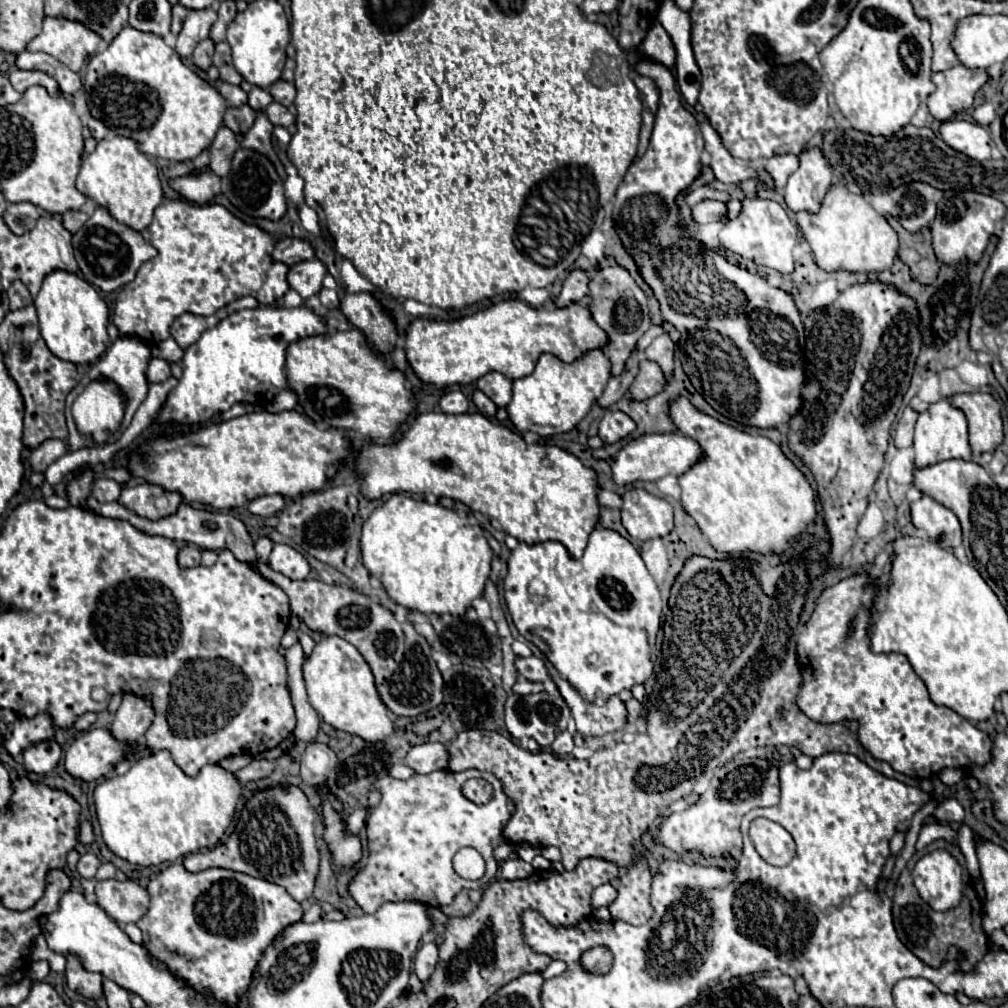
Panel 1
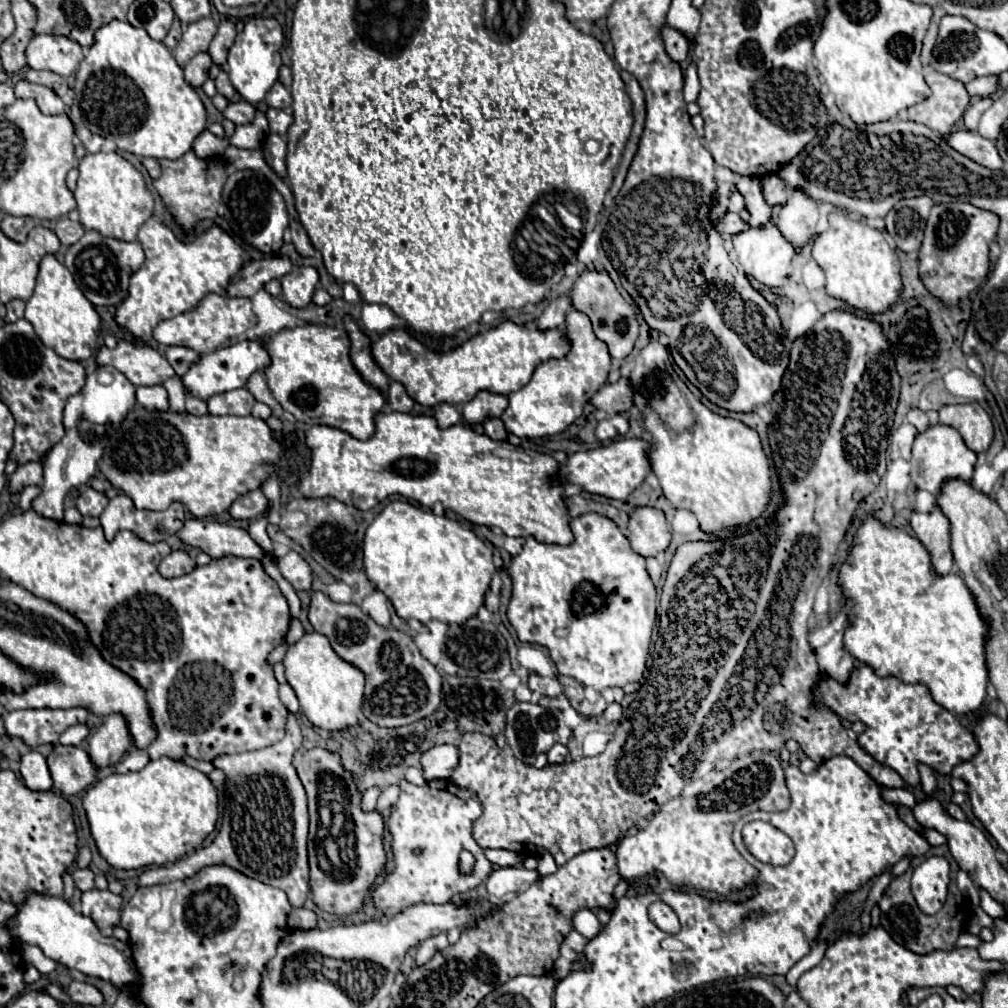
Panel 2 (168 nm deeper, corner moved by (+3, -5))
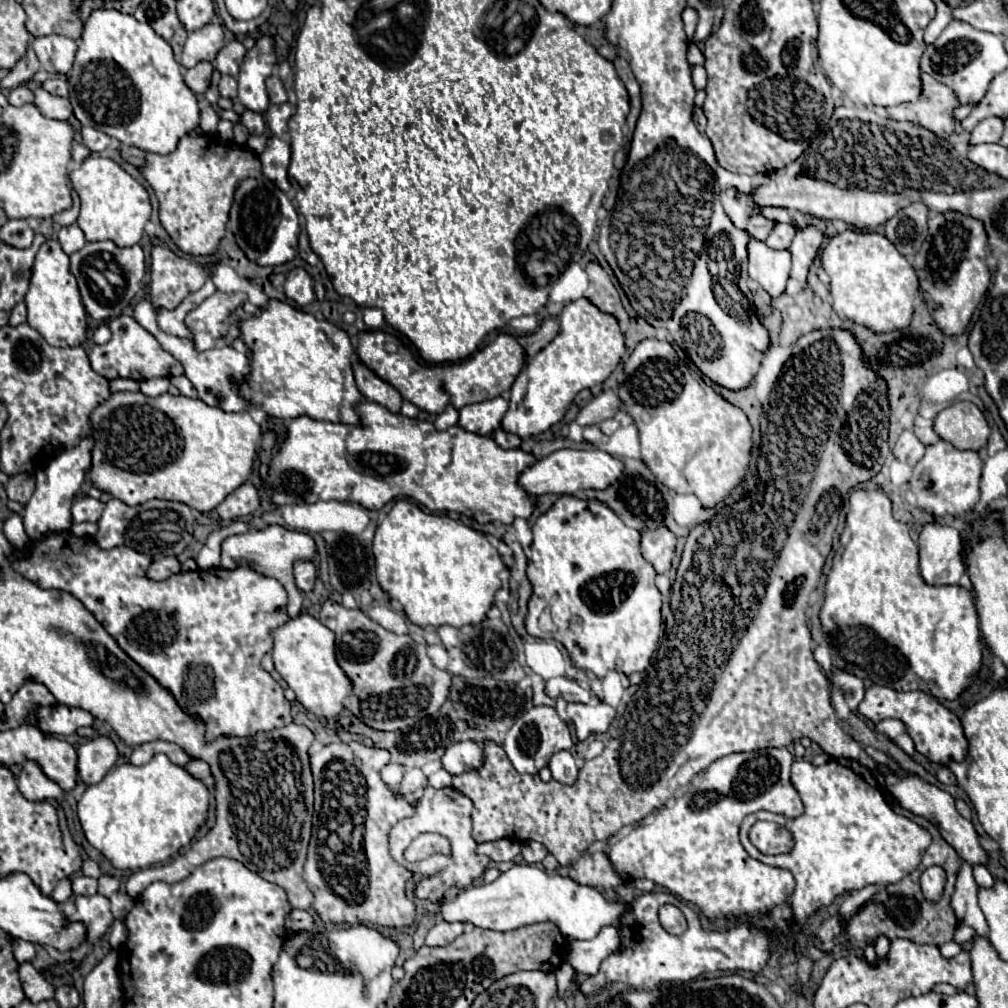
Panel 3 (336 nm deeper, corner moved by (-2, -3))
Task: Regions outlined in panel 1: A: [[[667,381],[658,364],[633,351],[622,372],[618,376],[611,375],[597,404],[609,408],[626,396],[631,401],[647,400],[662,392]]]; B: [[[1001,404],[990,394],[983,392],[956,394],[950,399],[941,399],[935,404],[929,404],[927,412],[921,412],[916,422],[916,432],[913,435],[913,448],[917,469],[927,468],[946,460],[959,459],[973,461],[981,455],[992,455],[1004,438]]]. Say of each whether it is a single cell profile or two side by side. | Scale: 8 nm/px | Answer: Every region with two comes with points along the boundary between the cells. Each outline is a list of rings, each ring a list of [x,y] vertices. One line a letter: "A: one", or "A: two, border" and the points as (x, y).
A: two, border (639, 356), (638, 368), (626, 388), (628, 395)
B: two, border (949, 399), (949, 402), (959, 409), (965, 417), (970, 449), (975, 458)

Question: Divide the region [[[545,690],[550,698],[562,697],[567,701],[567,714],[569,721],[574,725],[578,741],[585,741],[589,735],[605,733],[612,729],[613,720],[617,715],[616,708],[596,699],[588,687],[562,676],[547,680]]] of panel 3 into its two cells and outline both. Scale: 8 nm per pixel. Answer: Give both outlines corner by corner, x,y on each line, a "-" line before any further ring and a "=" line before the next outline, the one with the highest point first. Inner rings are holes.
554,677
545,682
545,690
550,698
562,697
567,703
591,704
595,695
586,686
579,685
575,680
565,677
=
595,699
591,704
569,703
567,706
569,721
574,725
576,739
582,742
589,735
605,733
612,729
616,708

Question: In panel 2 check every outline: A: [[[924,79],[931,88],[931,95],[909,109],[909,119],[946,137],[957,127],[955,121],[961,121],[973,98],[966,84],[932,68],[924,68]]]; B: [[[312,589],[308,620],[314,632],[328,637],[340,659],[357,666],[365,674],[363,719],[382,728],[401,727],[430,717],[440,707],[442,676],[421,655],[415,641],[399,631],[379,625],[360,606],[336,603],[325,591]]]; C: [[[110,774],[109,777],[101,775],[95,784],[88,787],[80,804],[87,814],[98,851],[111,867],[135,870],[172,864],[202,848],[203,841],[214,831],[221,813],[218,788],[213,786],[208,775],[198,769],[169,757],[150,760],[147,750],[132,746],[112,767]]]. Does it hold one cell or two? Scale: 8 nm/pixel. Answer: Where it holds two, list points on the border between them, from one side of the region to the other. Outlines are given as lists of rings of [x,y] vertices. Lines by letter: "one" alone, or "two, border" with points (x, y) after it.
A: one
B: one
C: two, border (149, 759), (144, 766), (135, 771), (124, 773), (112, 771)

